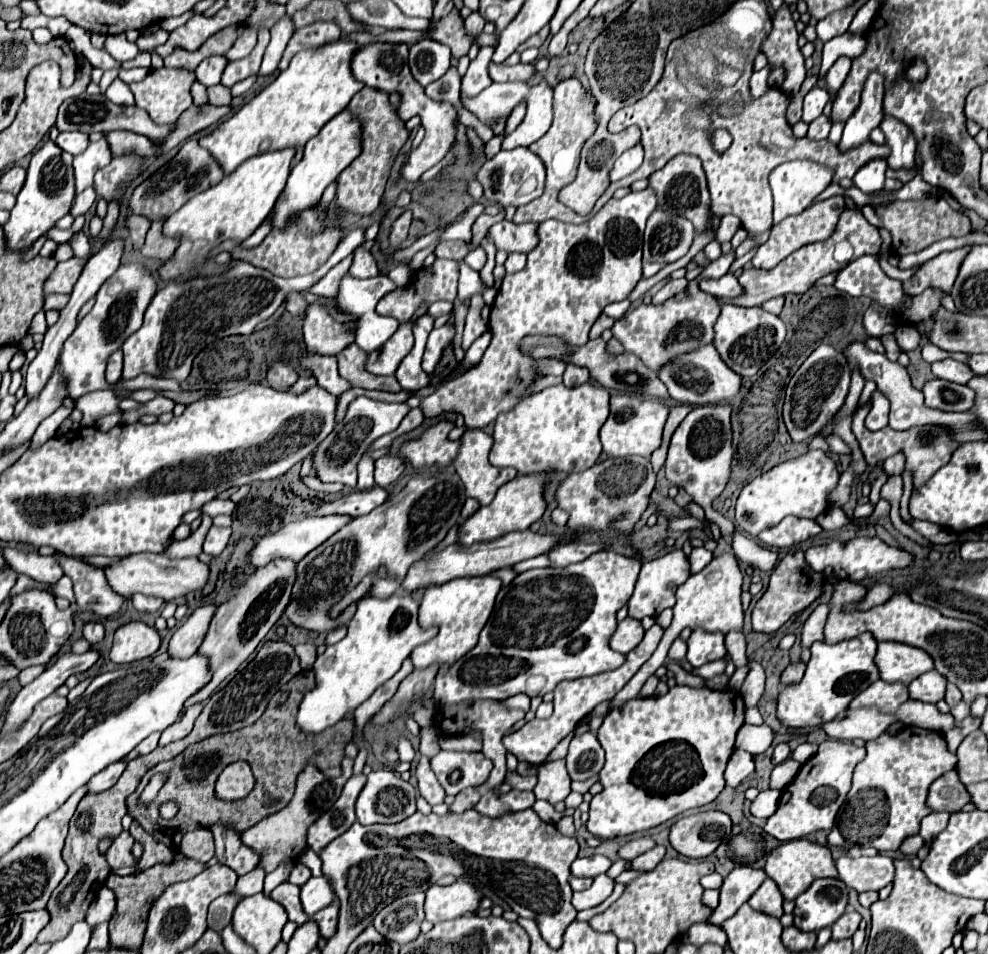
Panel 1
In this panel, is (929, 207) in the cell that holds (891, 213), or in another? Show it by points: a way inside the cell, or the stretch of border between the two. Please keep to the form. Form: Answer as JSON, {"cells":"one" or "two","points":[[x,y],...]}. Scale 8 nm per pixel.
{"cells":"one","points":[[909,225]]}

